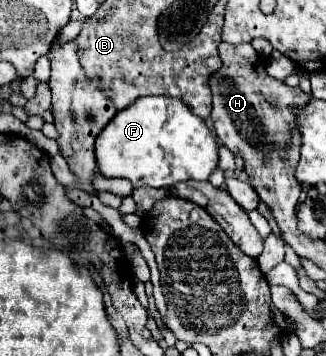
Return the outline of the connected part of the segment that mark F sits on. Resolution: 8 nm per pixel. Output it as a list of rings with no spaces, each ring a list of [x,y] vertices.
[[[145,96],[133,106],[119,110],[113,120],[97,136],[97,168],[105,178],[127,178],[133,188],[165,188],[175,186],[185,180],[209,180],[211,172],[217,168],[217,136],[211,132],[209,124],[195,116],[179,98],[169,96]]]

